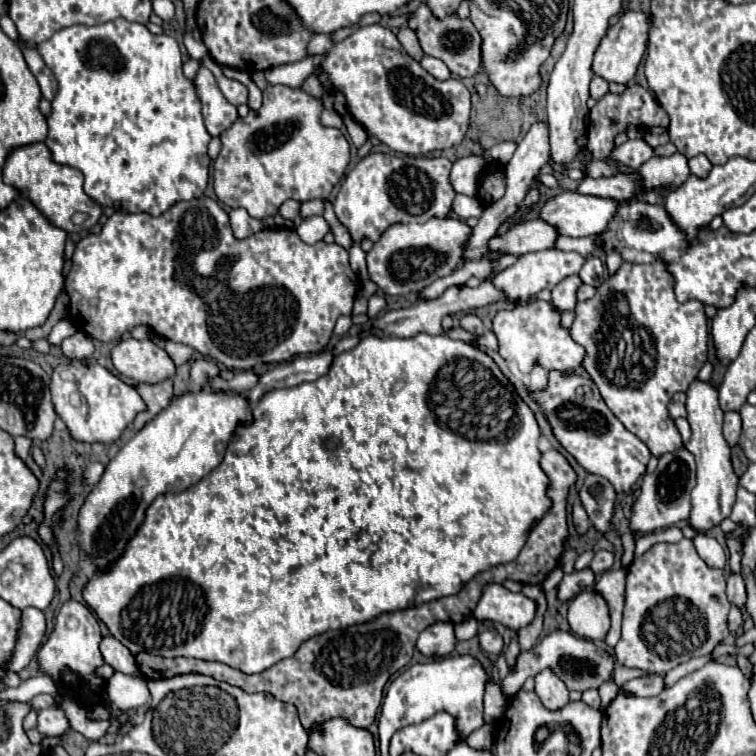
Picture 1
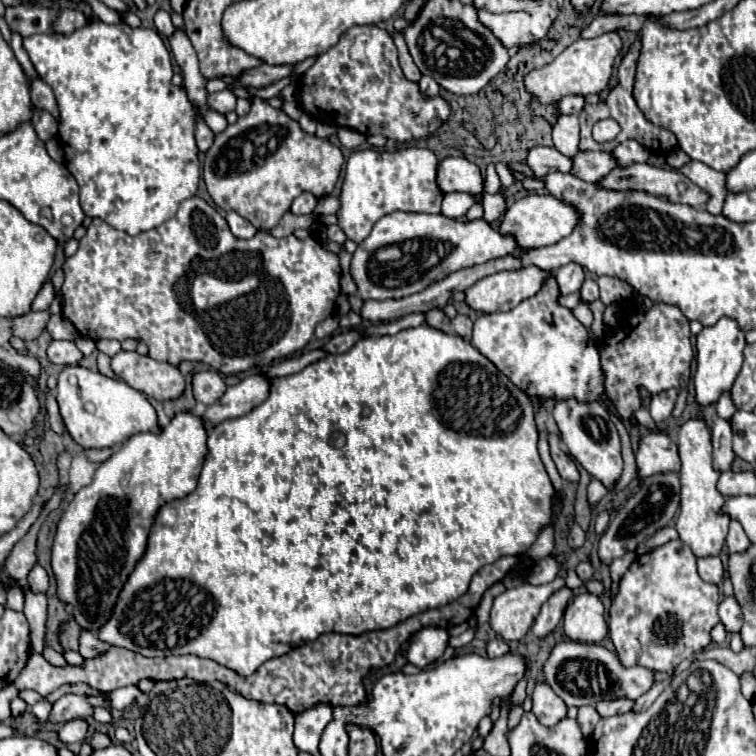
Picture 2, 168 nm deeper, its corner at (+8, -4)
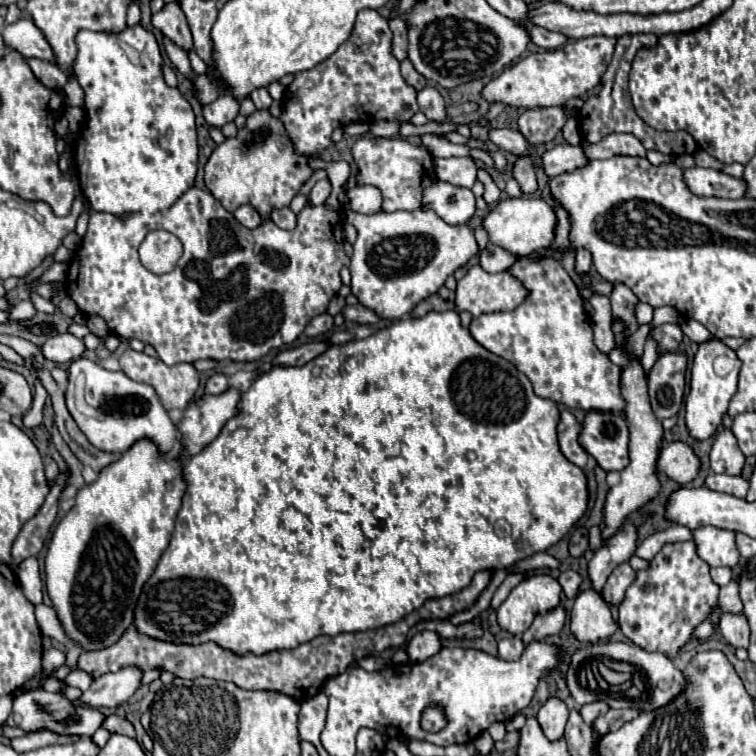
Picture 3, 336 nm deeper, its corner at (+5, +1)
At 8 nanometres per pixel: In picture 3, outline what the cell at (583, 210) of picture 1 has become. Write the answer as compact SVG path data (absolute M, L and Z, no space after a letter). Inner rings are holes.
M507 198L497 202L489 214L483 218L481 226L485 228L489 240L513 256L525 256L539 248L549 248L555 234L555 214L551 202L541 198Z

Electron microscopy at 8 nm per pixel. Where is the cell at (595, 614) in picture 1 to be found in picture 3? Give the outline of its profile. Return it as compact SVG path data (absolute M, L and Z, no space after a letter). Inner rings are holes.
M587 588L577 594L571 610L571 632L577 640L585 644L607 642L617 630L619 624L611 616L611 608L597 592Z

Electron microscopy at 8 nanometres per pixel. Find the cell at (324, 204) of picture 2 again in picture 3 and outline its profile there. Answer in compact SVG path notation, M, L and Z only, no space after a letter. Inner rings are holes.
M351 184L349 192L345 194L345 208L351 208L359 214L377 214L381 212L381 204L383 204L383 196L377 186Z

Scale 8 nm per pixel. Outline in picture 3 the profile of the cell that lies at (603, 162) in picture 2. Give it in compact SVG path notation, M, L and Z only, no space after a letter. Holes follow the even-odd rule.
M563 144L563 146L555 146L547 152L541 154L541 164L543 164L543 172L549 178L555 178L563 172L575 170L579 166L583 166L587 162L583 148L581 146L571 146L571 144Z

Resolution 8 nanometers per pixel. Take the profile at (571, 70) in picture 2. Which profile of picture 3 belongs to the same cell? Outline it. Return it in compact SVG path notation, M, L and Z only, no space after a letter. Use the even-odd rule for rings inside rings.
M589 36L581 40L571 40L559 50L545 50L521 58L517 64L505 68L499 76L487 82L481 96L487 102L501 102L511 108L545 108L561 106L569 98L583 96L593 90L601 76L605 74L617 38L609 36Z

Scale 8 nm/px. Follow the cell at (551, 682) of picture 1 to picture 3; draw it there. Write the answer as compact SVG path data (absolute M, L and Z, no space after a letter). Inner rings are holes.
M549 698L537 714L537 722L539 722L545 738L551 742L557 742L563 738L567 718L569 718L569 710L559 698Z

